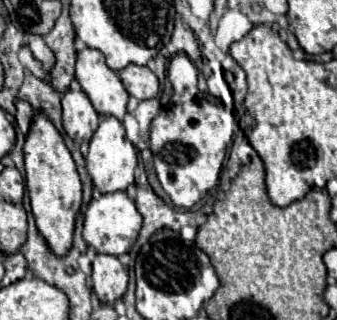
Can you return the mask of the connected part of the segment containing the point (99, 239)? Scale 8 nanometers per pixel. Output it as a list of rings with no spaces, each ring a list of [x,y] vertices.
[[[124,191],[106,193],[106,195],[100,195],[98,199],[92,199],[84,215],[84,241],[96,253],[106,253],[114,257],[128,253],[130,245],[138,239],[140,229],[142,229],[142,215],[138,213],[134,201],[128,199]]]

